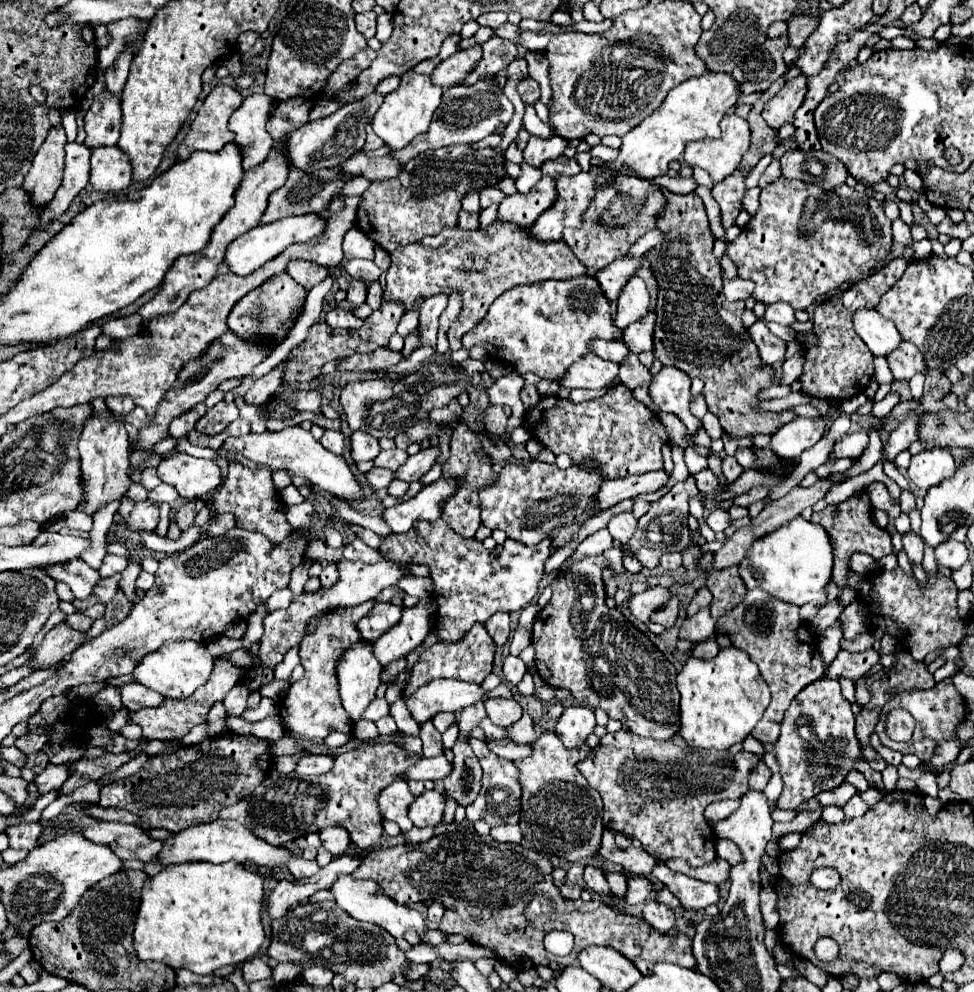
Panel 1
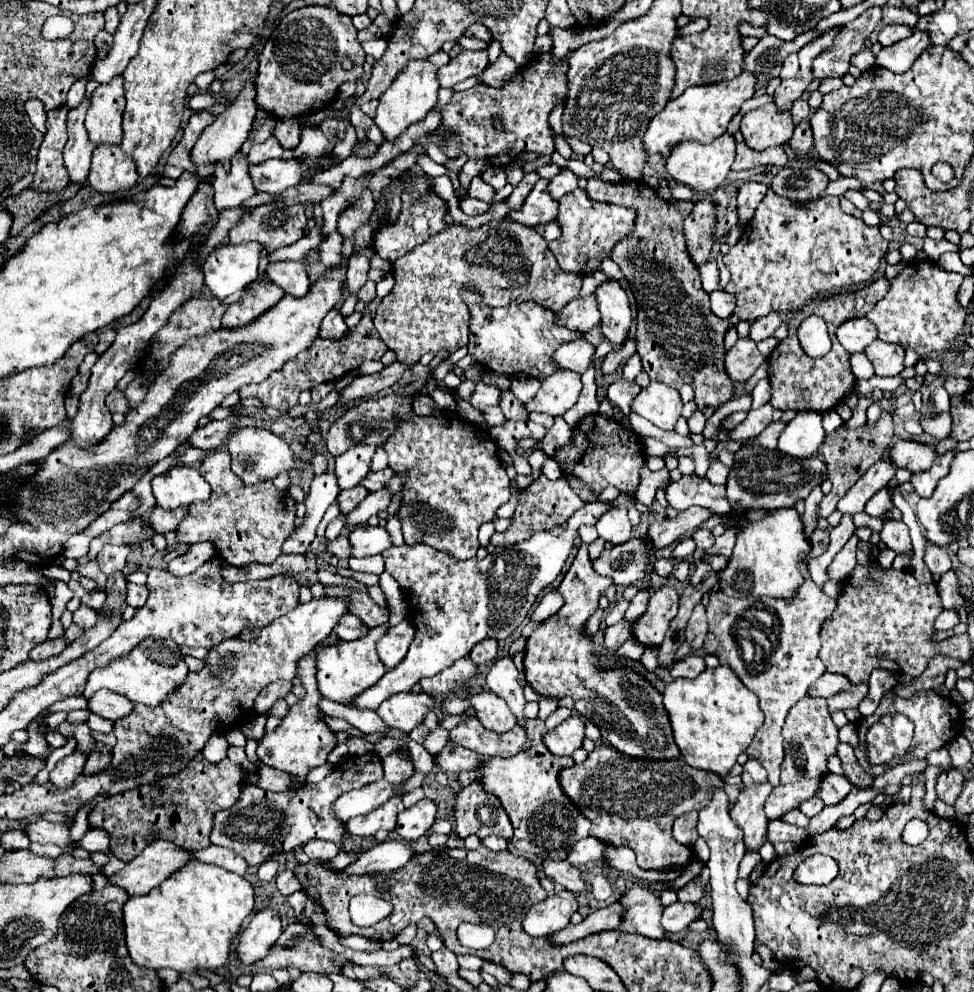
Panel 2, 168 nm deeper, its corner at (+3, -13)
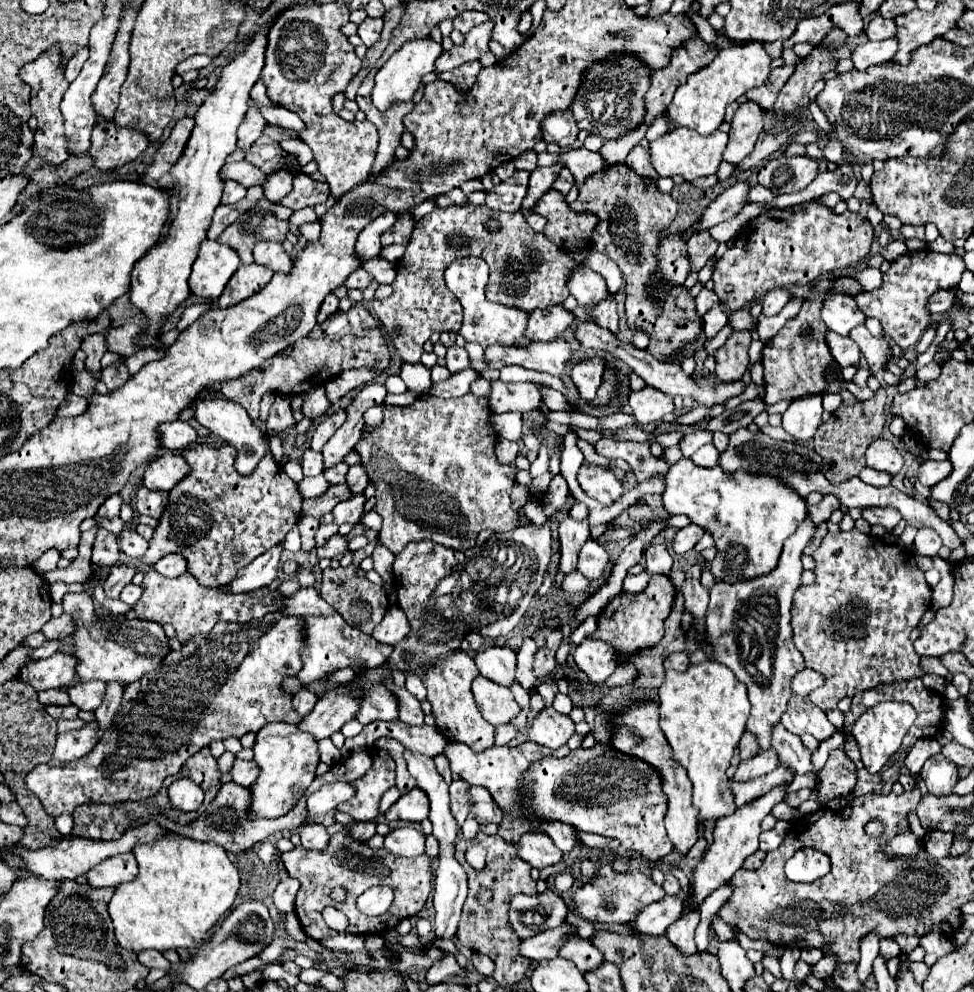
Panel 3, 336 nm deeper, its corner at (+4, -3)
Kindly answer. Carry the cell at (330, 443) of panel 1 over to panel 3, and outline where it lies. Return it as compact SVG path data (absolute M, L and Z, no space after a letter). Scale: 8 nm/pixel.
M306 449L302 455L302 467L304 467L304 475L320 475L322 473L322 453Z

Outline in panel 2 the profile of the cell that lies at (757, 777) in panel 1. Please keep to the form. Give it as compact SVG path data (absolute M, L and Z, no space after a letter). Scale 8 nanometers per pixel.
M749 759L743 765L743 785L755 785L755 783L765 783L767 781L767 771L763 769L763 765L755 759Z

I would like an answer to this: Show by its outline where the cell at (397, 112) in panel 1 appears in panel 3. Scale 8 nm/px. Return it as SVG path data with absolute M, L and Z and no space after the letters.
M418 39L418 41L410 41L404 43L384 65L382 69L376 73L376 85L372 91L372 103L380 109L386 111L390 105L394 103L406 103L412 101L416 91L422 87L422 77L426 73L434 71L434 61L436 57L442 53L442 45L438 45L432 39Z

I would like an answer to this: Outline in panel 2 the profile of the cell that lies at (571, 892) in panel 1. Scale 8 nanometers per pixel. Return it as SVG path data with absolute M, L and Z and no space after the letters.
M571 891L555 893L553 897L547 897L545 901L533 905L527 911L523 919L523 931L531 937L547 937L567 927L575 911L577 911L577 901Z

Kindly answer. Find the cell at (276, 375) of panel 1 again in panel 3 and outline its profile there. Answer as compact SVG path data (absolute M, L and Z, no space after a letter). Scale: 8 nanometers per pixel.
M176 419L174 423L164 423L162 425L162 439L164 439L162 447L184 449L184 447L198 441L198 431L190 423Z

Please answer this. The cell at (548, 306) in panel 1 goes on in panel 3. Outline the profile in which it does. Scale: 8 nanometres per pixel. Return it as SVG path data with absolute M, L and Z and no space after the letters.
M466 257L460 261L454 261L446 269L446 285L448 289L460 299L464 307L464 323L462 323L462 337L466 341L480 343L484 349L492 345L502 345L502 347L526 347L530 339L524 335L530 311L516 309L516 307L504 307L500 303L492 303L486 299L484 287L489 278L489 267L486 267L484 259L478 257Z

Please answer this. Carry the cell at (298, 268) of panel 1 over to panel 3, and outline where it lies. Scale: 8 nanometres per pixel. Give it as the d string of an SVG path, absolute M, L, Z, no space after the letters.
M262 241L254 247L254 261L282 275L290 275L294 267L292 257L286 253L282 243L270 243L270 241Z

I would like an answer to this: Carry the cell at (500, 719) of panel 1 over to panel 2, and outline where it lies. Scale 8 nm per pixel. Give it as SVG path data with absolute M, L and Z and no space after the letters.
M487 689L471 697L471 707L475 709L475 715L481 721L481 725L489 731L505 733L505 731L513 729L517 723L513 713L509 711L507 703L499 695L495 695Z

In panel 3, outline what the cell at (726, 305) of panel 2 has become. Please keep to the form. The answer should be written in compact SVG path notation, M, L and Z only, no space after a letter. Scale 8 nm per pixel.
M702 289L702 293L696 297L696 307L698 307L698 313L700 315L704 315L706 311L710 311L714 305L718 305L720 303L720 299L718 299L718 295L716 295L716 291L712 291L712 289Z

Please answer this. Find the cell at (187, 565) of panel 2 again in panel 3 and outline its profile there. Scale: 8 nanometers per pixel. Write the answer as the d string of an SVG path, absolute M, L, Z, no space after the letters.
M170 553L170 555L166 555L166 557L162 557L156 565L154 565L154 569L160 573L160 575L164 575L164 577L178 577L178 575L182 575L184 571L186 571L186 559L178 553Z

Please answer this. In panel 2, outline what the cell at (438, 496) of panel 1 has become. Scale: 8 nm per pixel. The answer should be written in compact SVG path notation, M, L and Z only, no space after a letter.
M379 525L355 527L349 533L349 543L351 543L351 557L371 557L391 547L389 533L385 531L385 527L379 527Z

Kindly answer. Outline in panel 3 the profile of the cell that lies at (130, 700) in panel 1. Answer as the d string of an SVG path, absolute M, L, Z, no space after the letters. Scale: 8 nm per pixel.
M78 681L78 683L72 683L66 691L78 709L96 711L106 697L106 683L102 683L102 681L80 683Z

